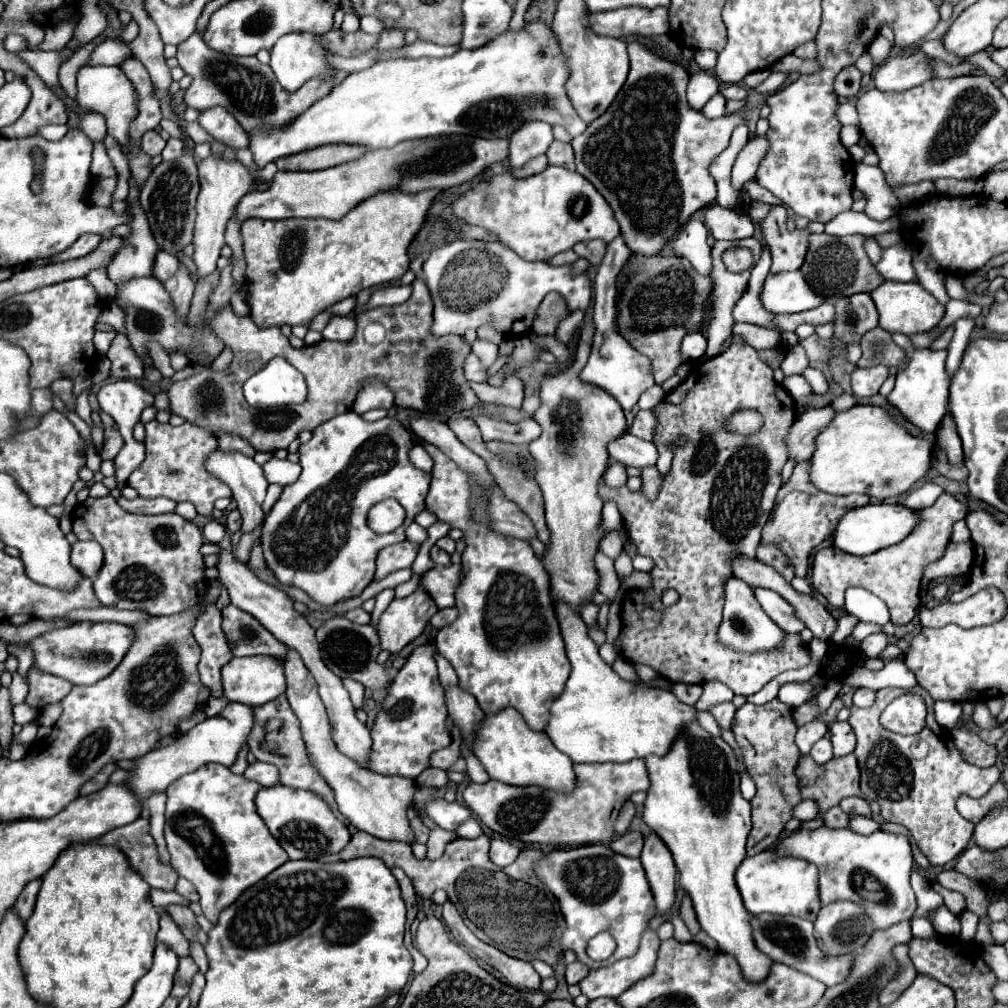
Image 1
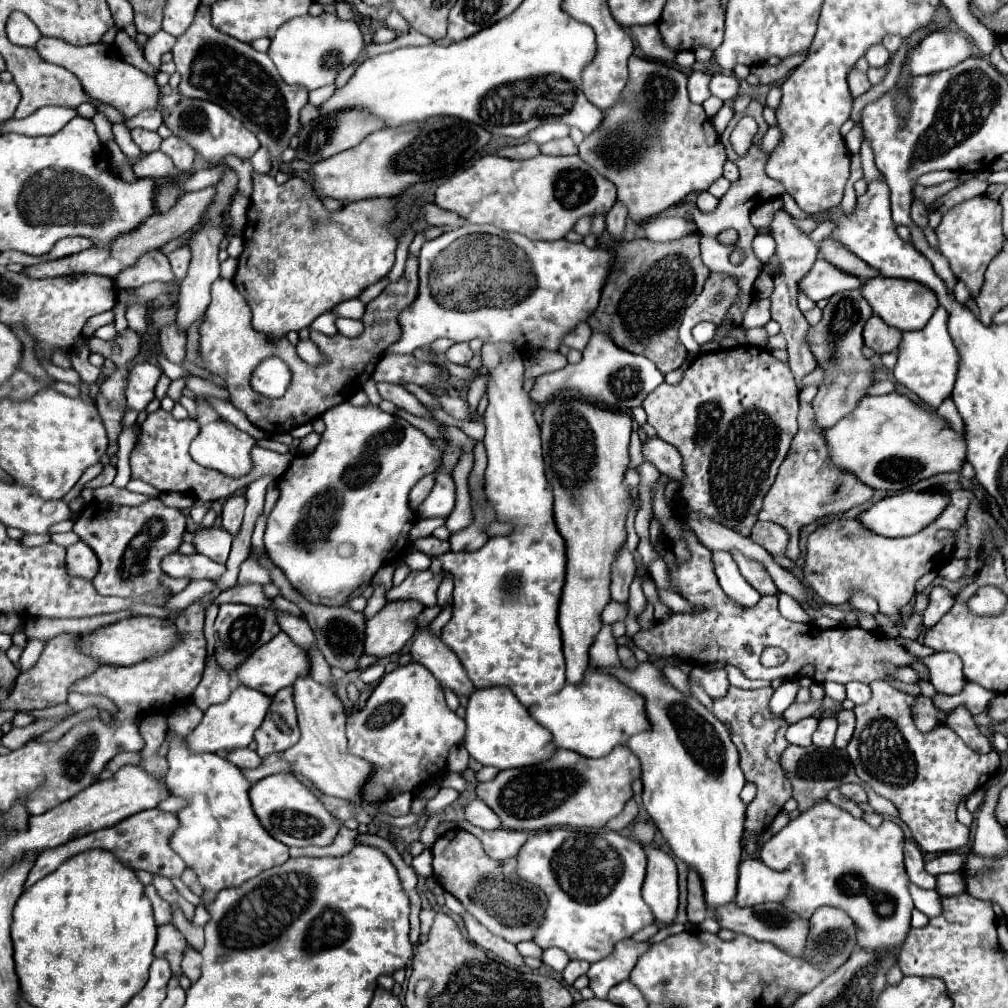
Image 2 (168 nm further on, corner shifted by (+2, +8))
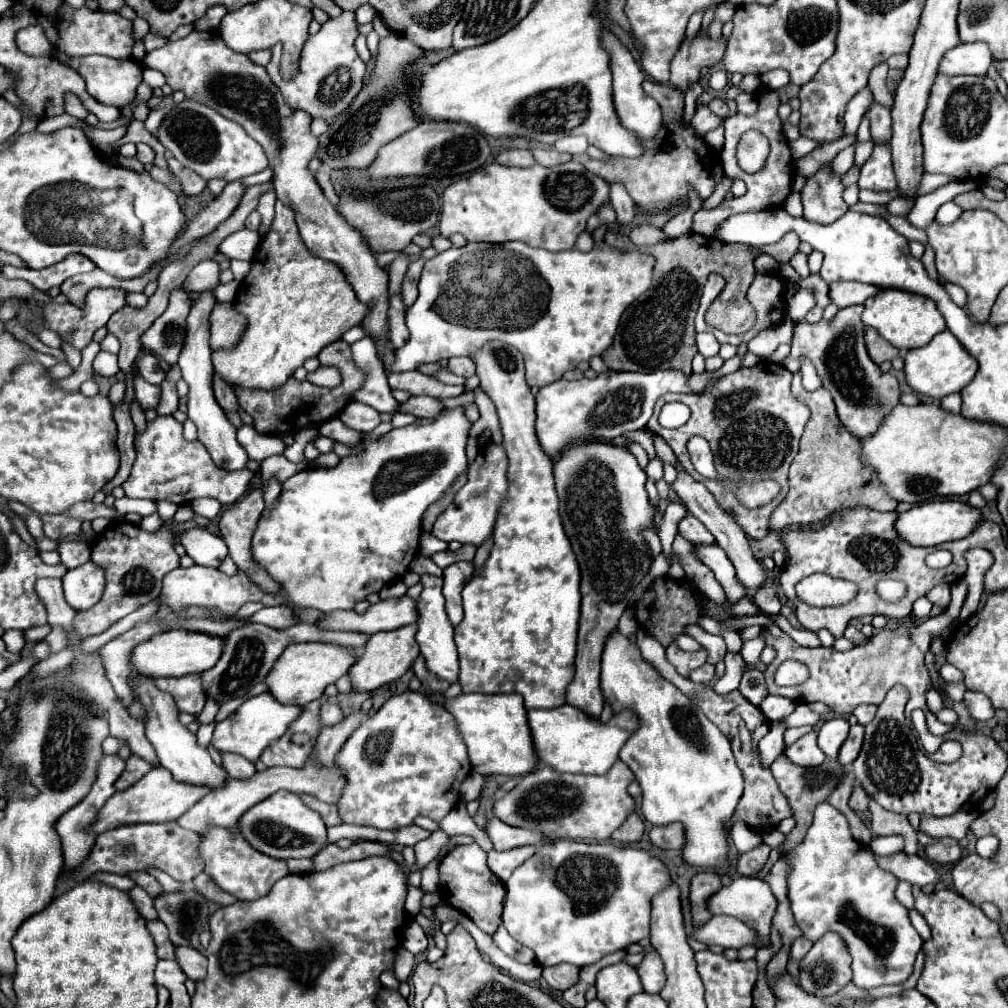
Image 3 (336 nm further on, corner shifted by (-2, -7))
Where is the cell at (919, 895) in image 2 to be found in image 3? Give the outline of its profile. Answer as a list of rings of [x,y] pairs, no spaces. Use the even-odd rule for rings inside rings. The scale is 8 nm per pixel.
[[[899,881],[897,891],[895,891],[897,899],[907,907],[907,909],[915,909],[915,899],[913,899],[913,887],[907,881]]]

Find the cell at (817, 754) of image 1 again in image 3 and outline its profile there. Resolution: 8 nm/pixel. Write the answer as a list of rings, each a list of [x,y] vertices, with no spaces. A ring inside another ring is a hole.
[[[833,717],[827,719],[819,725],[819,747],[823,749],[823,753],[829,759],[837,759],[837,753],[843,745],[843,741],[847,739],[849,733],[849,723],[843,717]]]

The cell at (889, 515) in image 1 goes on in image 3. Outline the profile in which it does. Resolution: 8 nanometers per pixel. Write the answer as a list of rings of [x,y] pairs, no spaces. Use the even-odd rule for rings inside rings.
[[[943,499],[943,501],[923,503],[909,511],[899,513],[899,517],[895,521],[895,531],[901,539],[907,539],[907,543],[911,543],[913,547],[933,547],[933,545],[941,545],[945,541],[955,541],[955,539],[967,537],[979,521],[981,521],[981,513],[977,509],[973,509],[971,505],[965,505],[955,499]]]

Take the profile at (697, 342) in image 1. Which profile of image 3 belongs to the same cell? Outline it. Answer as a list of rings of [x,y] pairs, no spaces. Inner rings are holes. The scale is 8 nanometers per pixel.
[[[699,333],[697,335],[697,349],[703,357],[713,357],[719,353],[719,341],[711,333]]]

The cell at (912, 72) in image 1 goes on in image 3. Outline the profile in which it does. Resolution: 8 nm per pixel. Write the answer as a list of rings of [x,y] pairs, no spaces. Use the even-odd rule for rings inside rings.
[[[959,43],[943,55],[937,73],[947,77],[987,75],[991,61],[993,57],[985,43]]]

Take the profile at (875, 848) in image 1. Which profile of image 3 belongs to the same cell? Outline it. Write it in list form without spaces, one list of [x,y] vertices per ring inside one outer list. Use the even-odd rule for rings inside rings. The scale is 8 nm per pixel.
[[[821,803],[815,809],[813,825],[809,827],[805,839],[797,847],[787,851],[783,857],[787,859],[787,863],[791,863],[791,871],[787,875],[787,887],[797,927],[801,927],[803,937],[813,943],[827,931],[839,933],[849,945],[853,957],[851,963],[853,983],[857,987],[873,989],[887,983],[897,985],[903,983],[913,973],[913,963],[917,959],[917,953],[921,951],[923,939],[911,925],[909,911],[895,899],[895,887],[899,881],[895,879],[895,875],[883,871],[875,863],[875,855],[867,845],[855,843],[845,815],[841,815],[829,803]]]

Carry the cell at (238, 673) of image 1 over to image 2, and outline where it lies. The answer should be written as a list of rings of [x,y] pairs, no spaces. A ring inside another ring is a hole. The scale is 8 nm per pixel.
[[[279,632],[267,646],[261,646],[245,664],[241,664],[235,676],[243,686],[255,688],[267,696],[275,696],[281,688],[291,686],[297,678],[309,676],[309,654],[301,646],[297,646],[285,632]]]

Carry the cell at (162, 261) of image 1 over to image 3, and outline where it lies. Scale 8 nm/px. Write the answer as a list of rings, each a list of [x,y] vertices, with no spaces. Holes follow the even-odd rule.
[[[201,261],[187,275],[183,289],[201,293],[201,291],[217,287],[217,285],[219,285],[219,265],[215,261]]]

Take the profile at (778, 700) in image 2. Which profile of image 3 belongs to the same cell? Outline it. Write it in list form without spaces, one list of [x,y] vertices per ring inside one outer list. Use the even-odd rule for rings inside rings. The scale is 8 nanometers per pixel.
[[[773,721],[769,733],[759,741],[759,751],[761,751],[761,763],[765,763],[767,767],[783,753],[785,743],[783,743],[783,731],[785,725],[783,721]]]

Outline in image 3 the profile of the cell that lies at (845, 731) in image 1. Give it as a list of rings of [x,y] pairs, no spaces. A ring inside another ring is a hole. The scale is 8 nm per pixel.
[[[851,725],[851,731],[849,731],[849,737],[845,739],[841,751],[839,751],[839,763],[843,765],[851,765],[859,751],[861,751],[861,743],[863,743],[863,725]]]

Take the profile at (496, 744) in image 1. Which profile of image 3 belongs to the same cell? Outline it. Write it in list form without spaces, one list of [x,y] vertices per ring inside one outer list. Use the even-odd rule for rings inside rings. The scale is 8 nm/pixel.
[[[463,693],[455,699],[447,699],[445,709],[455,717],[457,727],[465,739],[469,761],[473,771],[483,777],[489,775],[507,775],[523,777],[537,769],[535,747],[531,747],[531,731],[527,731],[527,711],[523,707],[521,695],[481,695],[481,693]]]

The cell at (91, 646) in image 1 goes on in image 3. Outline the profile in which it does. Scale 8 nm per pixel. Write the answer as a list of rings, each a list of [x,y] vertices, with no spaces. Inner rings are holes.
[[[163,631],[155,633],[149,641],[143,641],[135,647],[129,657],[129,665],[137,675],[145,677],[183,677],[189,673],[203,673],[211,669],[221,657],[223,639],[207,633],[193,631]]]

